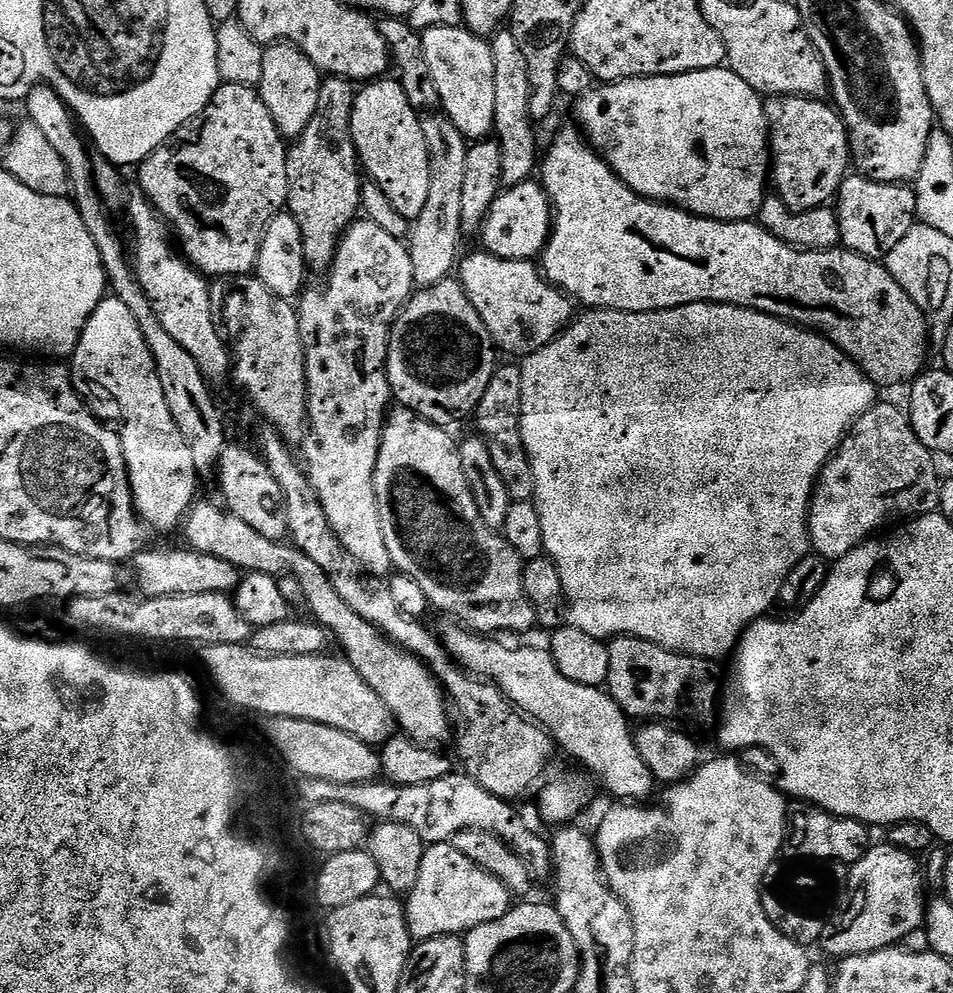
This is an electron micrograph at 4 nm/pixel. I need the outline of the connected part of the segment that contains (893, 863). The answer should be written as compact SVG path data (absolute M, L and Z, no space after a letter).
M890 842L883 843L869 848L859 862L851 865L846 887L848 897L836 913L831 913L822 934L819 947L835 958L865 956L899 945L911 931L925 923L926 883L921 861L913 853L896 848Z

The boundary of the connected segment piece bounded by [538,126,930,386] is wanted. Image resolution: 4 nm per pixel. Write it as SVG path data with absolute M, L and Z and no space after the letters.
M579 127L564 128L552 140L548 153L543 153L542 167L538 172L539 179L548 192L548 200L552 204L552 232L542 253L542 271L544 279L554 288L561 288L567 292L577 305L585 304L588 310L611 310L613 312L661 312L667 308L681 308L687 304L737 304L739 308L753 308L759 312L765 312L771 316L778 316L782 320L790 320L793 324L799 324L805 328L813 329L833 340L847 356L856 363L863 372L870 377L872 383L877 386L883 384L904 384L915 381L916 377L925 371L924 359L930 349L930 329L928 319L922 314L922 310L898 286L887 267L879 260L871 260L857 252L850 252L843 247L835 248L797 248L794 244L787 244L774 234L770 234L755 219L750 220L711 220L705 216L696 216L693 212L687 212L684 208L678 208L674 204L662 204L659 200L645 200L622 178L613 168L600 158L599 151L593 150L586 143L586 137Z

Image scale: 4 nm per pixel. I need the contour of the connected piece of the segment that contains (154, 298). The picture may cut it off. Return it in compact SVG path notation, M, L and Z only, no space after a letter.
M143 194L135 195L129 195L126 200L128 228L132 231L132 244L130 240L132 269L136 272L142 290L146 290L146 298L150 298L150 306L154 306L154 314L158 314L158 322L162 322L162 326L166 326L166 331L194 357L194 362L198 362L198 370L202 370L205 380L215 382L215 380L224 380L227 376L229 379L230 348L229 345L228 348L224 345L224 340L220 337L219 330L216 329L216 320L212 317L214 301L210 298L209 281L199 268L189 263L178 251L177 245L170 235L169 225L151 204L148 197Z

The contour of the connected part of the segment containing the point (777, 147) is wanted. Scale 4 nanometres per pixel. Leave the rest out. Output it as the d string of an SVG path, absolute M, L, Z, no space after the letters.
M770 96L764 100L764 113L768 119L768 131L770 133L770 184L774 189L775 195L778 195L786 202L786 206L790 206L790 210L795 212L805 212L806 210L814 210L815 208L823 208L829 203L828 200L839 193L844 177L850 172L850 157L852 155L852 146L848 142L848 131L844 125L844 119L840 113L836 111L831 103L825 102L820 98L811 96Z

